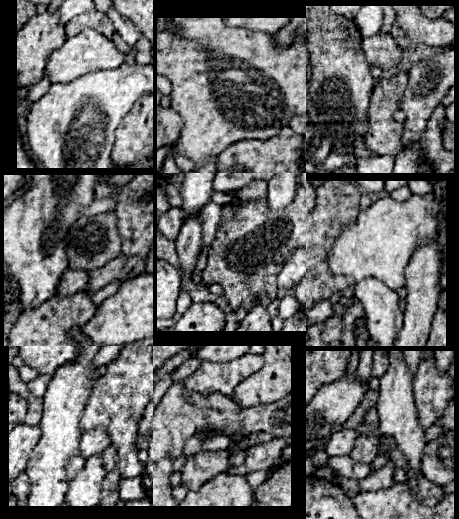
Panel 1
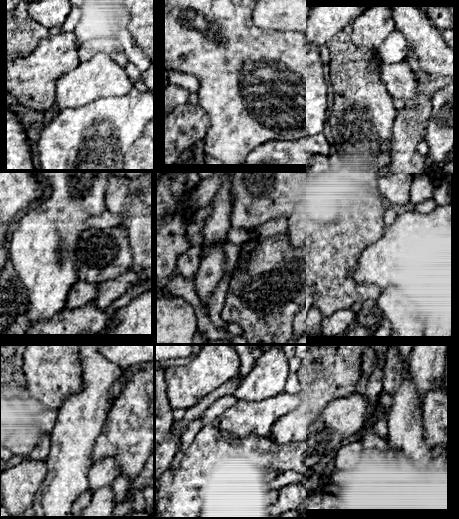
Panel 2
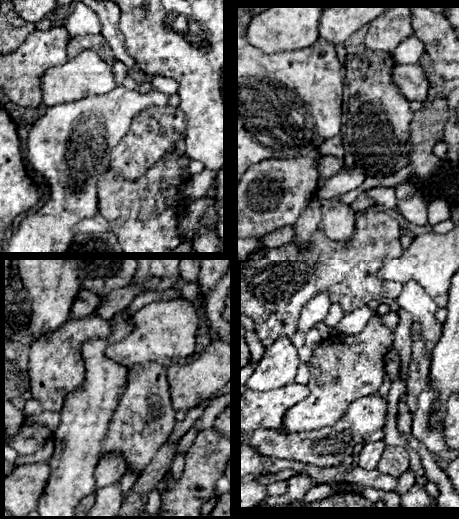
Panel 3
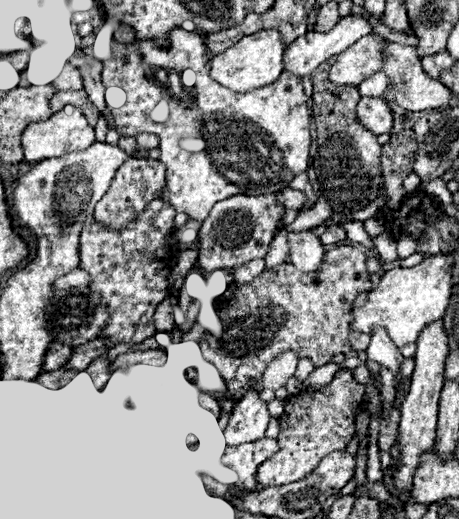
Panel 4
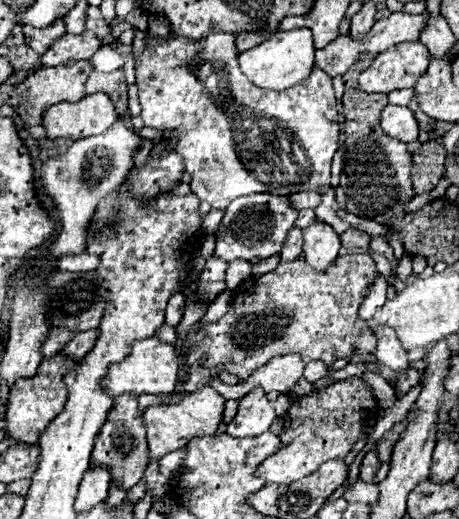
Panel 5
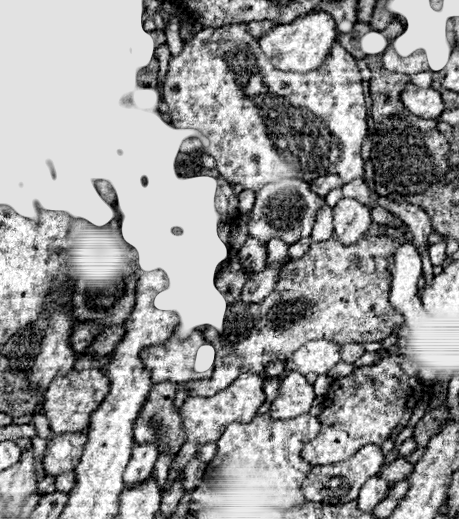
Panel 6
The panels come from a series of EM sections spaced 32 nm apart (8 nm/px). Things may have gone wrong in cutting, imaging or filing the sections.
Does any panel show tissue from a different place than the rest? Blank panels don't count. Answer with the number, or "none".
none

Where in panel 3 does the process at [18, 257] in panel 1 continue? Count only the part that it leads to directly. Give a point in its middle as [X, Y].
[71, 146]

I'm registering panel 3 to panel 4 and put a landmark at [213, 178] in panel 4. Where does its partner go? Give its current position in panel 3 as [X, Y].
[245, 143]

